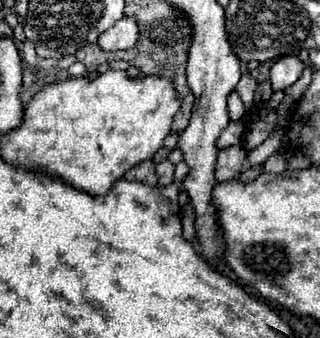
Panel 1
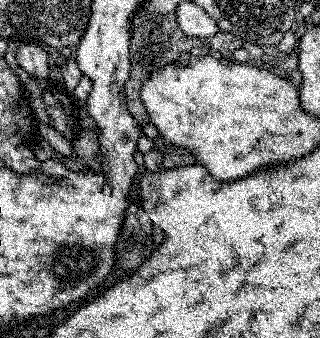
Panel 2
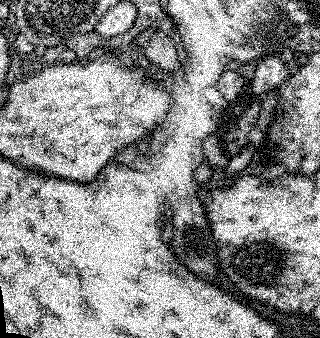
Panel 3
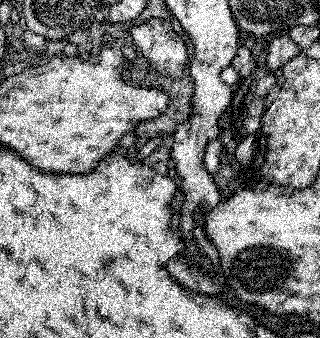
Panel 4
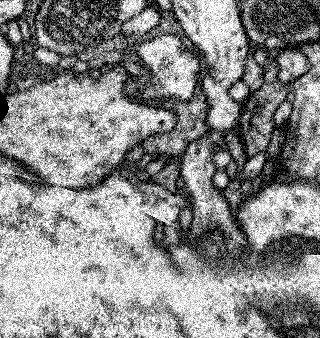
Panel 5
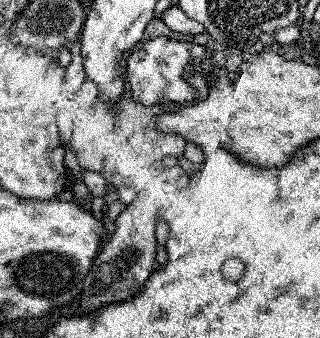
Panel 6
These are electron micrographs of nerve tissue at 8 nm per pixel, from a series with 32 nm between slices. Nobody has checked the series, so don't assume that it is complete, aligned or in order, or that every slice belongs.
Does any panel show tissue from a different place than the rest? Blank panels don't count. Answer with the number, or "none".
none

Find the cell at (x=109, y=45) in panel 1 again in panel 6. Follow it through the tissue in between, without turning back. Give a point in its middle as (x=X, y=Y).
(x=175, y=18)

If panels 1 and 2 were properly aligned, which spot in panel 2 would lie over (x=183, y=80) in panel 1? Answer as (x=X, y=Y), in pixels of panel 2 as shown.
(x=134, y=67)

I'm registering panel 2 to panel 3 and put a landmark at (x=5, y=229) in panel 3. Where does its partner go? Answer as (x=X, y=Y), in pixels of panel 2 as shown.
(x=305, y=228)

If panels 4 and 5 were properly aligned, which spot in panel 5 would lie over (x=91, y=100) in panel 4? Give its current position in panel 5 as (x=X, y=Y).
(x=101, y=116)

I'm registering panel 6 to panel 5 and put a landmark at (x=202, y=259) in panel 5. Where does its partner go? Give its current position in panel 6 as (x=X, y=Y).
(x=117, y=279)

